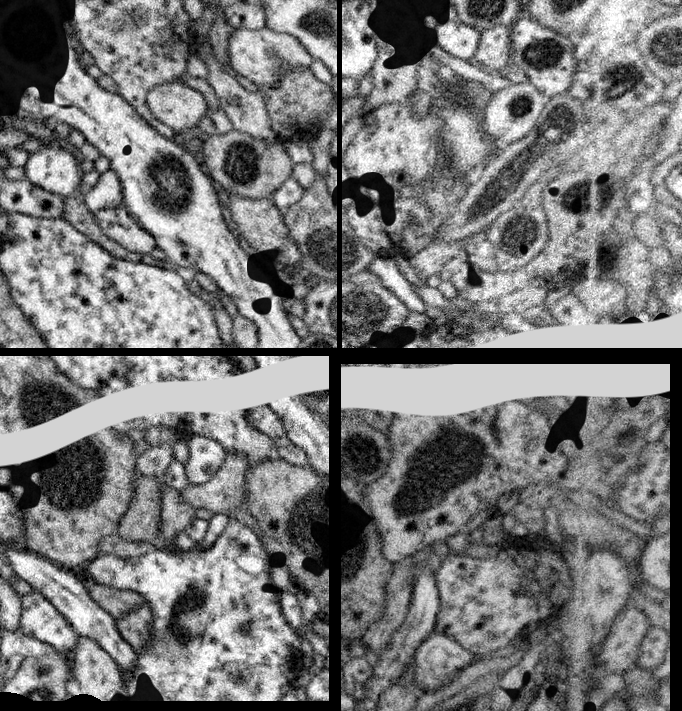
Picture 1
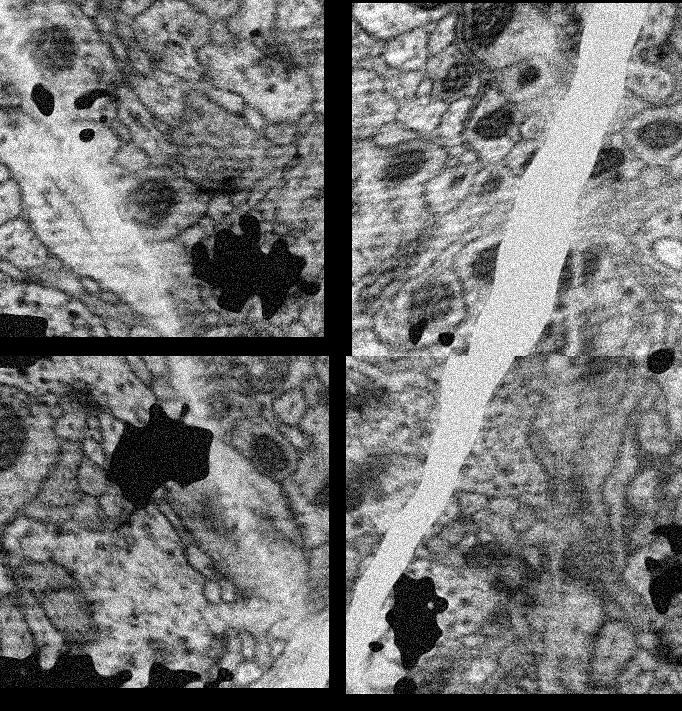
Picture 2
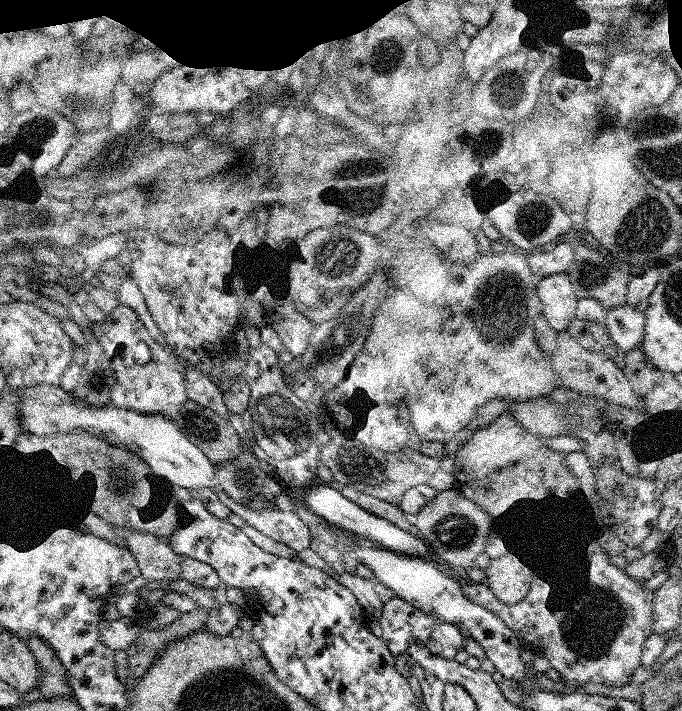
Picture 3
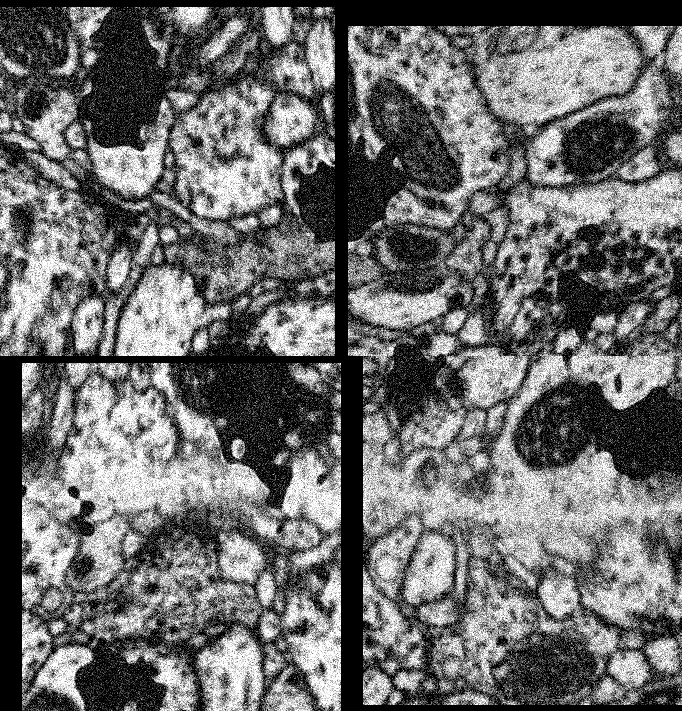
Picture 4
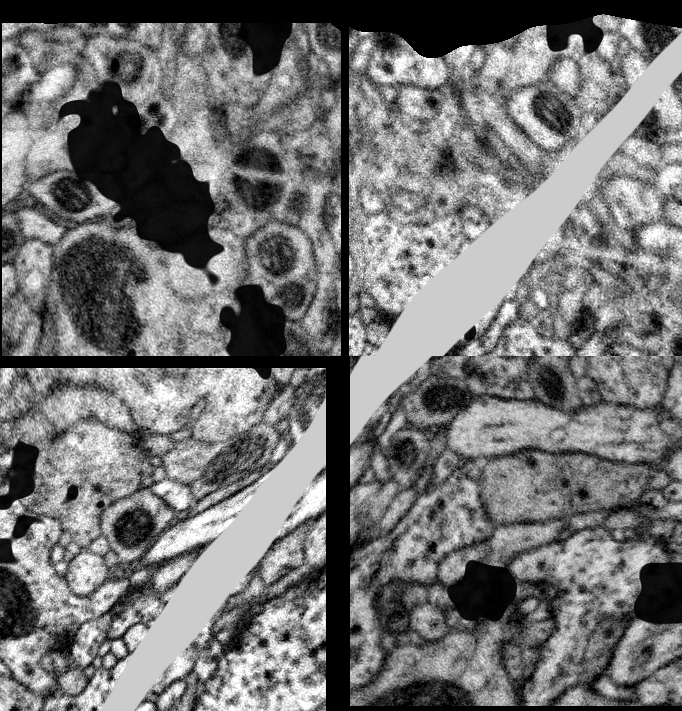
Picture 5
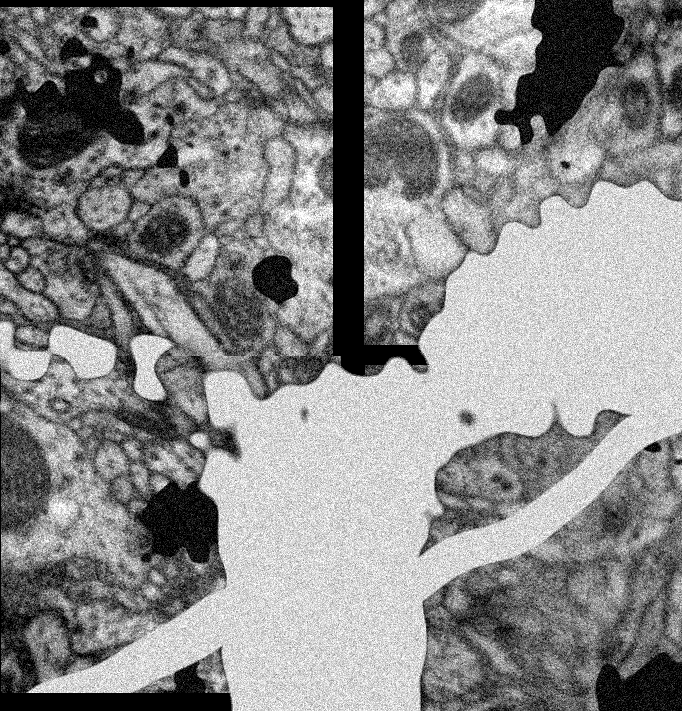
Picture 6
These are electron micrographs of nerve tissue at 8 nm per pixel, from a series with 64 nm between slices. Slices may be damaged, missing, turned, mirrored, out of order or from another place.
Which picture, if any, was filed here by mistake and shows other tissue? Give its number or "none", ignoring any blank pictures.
4

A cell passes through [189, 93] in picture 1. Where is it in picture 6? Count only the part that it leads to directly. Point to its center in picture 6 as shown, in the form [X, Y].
[103, 207]

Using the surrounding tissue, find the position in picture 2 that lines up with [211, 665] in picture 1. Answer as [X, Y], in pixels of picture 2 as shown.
[132, 640]

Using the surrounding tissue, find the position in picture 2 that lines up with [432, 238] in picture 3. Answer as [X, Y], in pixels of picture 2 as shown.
[449, 216]

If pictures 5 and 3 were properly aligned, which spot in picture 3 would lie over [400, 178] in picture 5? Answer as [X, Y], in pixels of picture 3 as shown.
[194, 202]

